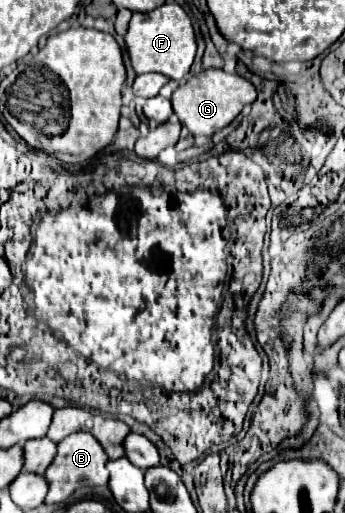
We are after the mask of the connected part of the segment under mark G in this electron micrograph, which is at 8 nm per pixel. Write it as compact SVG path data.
M204 69L198 75L194 75L190 81L180 85L172 95L174 113L194 137L214 135L222 127L232 123L244 105L254 103L254 101L256 101L254 85L246 77L226 73L224 69Z

